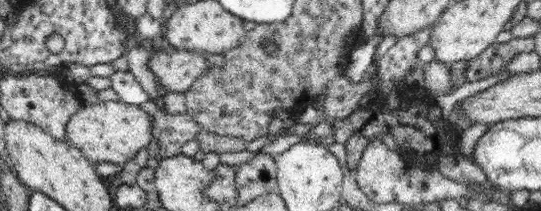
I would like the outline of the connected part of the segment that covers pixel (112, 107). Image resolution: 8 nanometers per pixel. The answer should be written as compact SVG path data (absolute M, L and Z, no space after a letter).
M105 101L103 103L83 105L82 108L69 118L65 125L65 139L71 145L79 148L85 158L93 164L109 163L122 166L137 155L144 155L145 147L151 141L151 119L141 107L119 101Z

